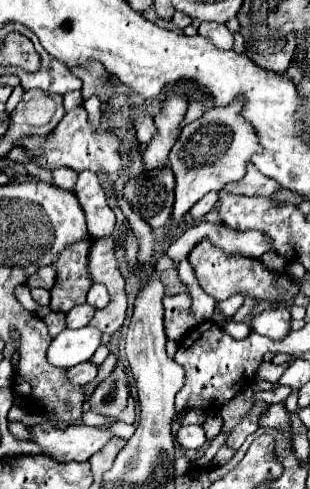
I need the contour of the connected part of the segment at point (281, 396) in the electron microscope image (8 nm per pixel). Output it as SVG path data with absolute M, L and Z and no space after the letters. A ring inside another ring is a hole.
M278 385L270 391L256 391L254 392L253 397L257 401L263 401L268 404L285 403L291 392L292 389L290 387Z

